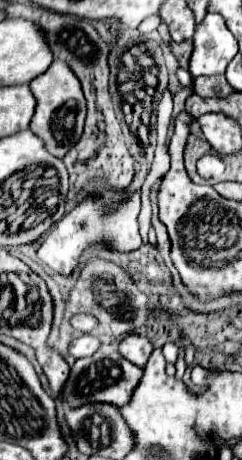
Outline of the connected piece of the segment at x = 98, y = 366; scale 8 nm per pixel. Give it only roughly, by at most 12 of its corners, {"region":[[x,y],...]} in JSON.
{"region":[[114,346],[74,362],[60,400],[124,406],[142,368]]}

